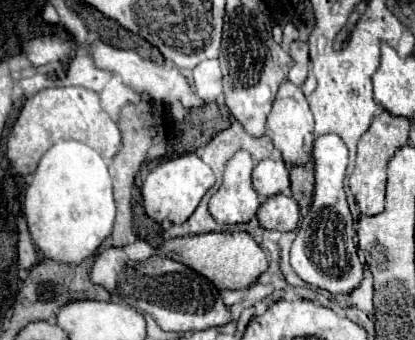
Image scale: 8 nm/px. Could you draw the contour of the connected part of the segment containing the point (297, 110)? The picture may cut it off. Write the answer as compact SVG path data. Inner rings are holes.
M291 82L281 84L277 98L275 98L275 104L273 104L273 110L267 118L267 126L269 126L271 140L273 140L275 148L281 150L287 166L305 166L305 164L313 162L313 156L311 156L313 154L313 140L315 140L313 114L309 110L309 104L307 104L299 86L291 84Z

